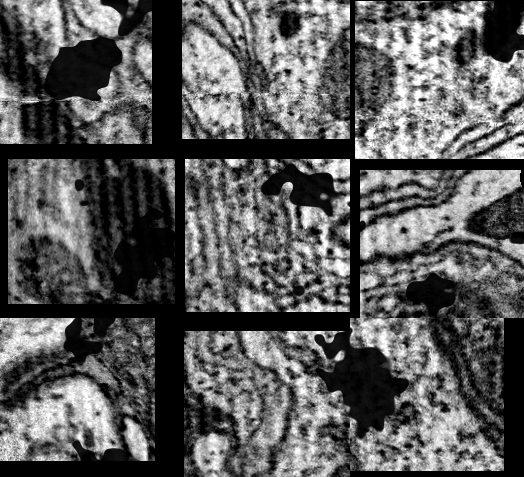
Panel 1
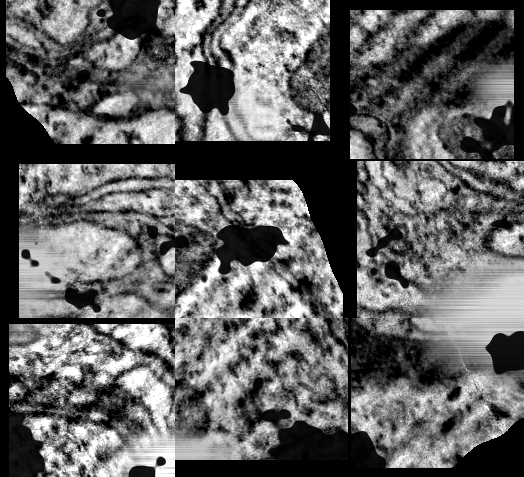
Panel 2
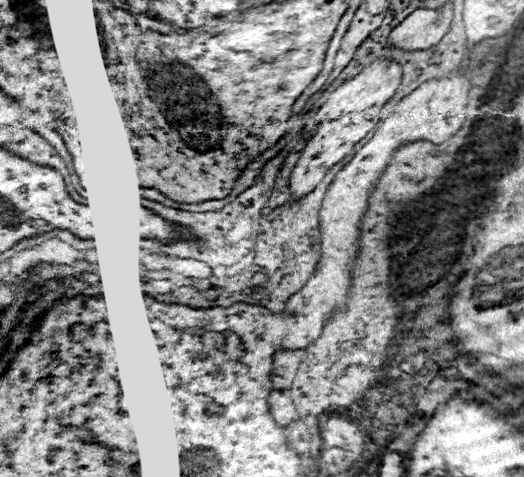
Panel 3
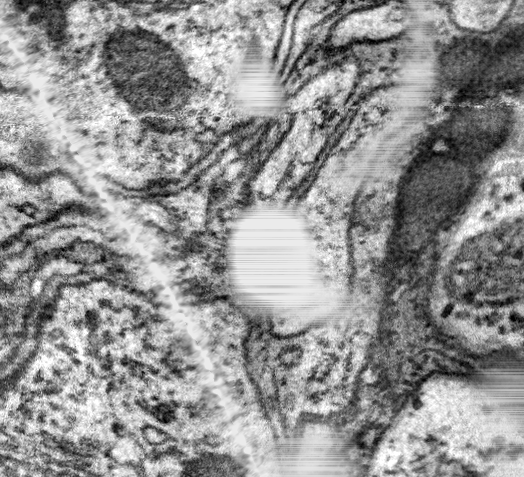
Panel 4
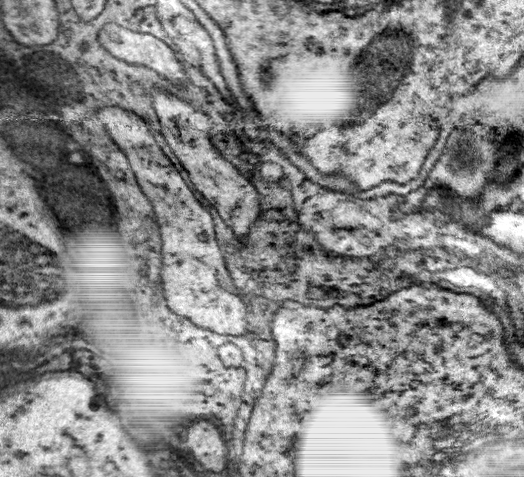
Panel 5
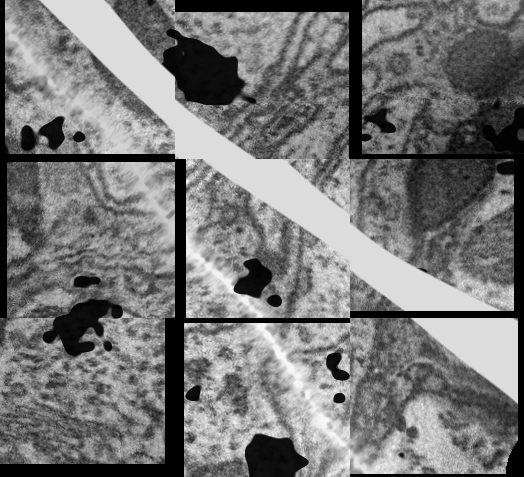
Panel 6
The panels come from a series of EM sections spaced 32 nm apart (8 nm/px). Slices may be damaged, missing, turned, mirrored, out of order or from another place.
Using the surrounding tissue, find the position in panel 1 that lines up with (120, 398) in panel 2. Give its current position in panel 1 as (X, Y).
(478, 291)

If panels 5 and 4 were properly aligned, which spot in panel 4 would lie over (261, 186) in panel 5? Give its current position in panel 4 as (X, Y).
(240, 183)

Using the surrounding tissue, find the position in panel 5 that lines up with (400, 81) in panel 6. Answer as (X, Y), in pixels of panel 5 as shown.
(133, 111)

